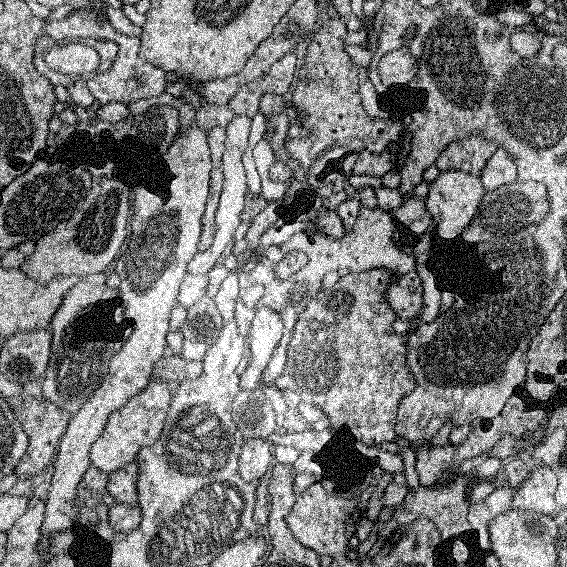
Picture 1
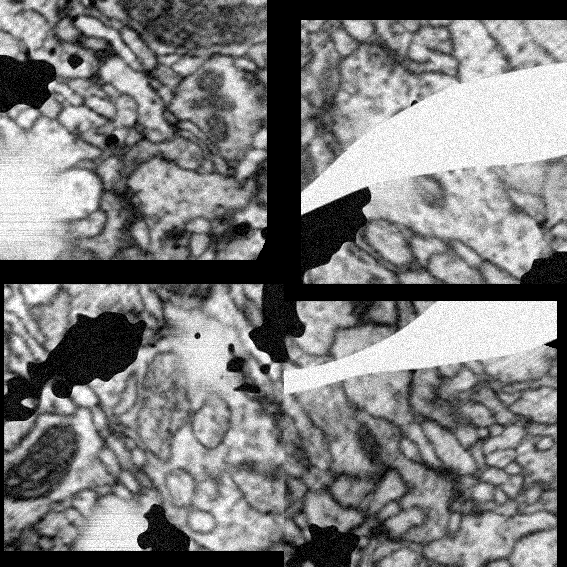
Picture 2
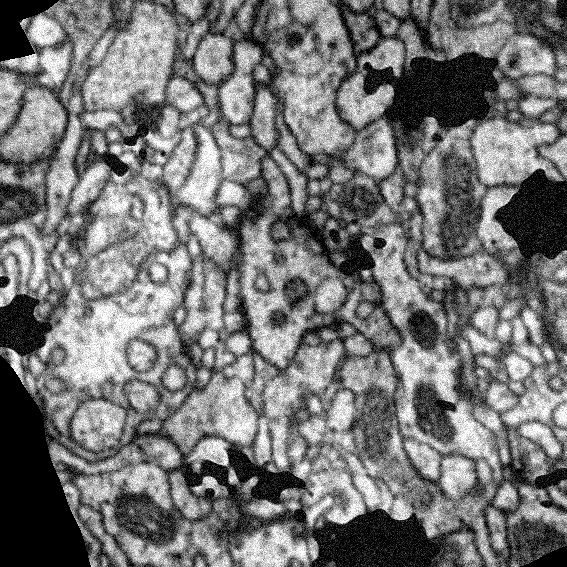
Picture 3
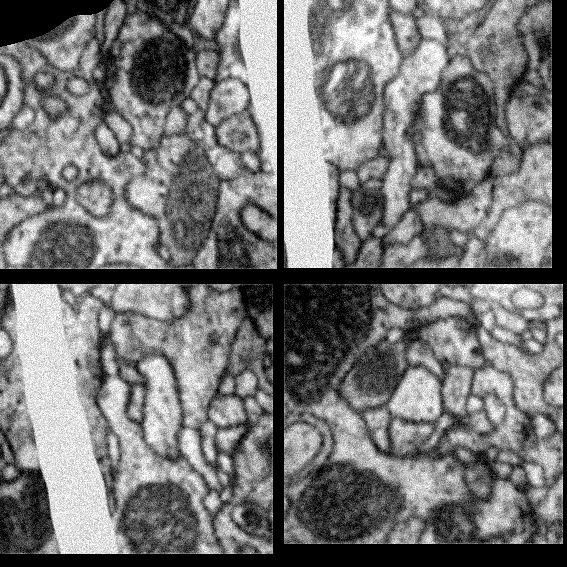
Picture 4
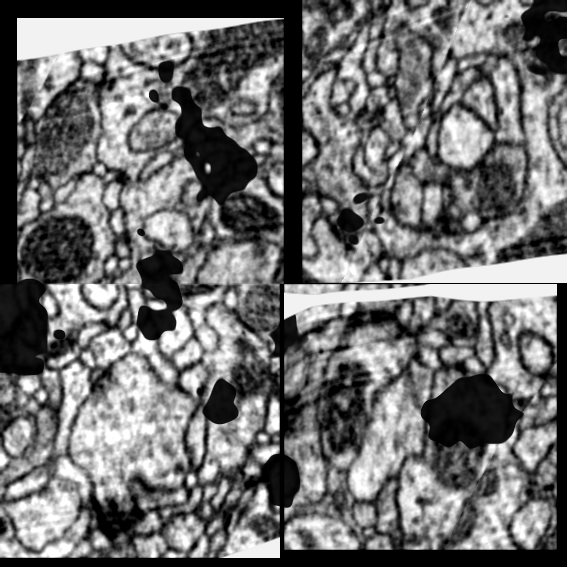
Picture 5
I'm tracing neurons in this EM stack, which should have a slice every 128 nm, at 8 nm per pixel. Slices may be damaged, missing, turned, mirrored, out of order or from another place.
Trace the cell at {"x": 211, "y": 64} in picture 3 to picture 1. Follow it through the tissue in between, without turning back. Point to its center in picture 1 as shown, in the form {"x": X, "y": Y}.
{"x": 238, "y": 560}

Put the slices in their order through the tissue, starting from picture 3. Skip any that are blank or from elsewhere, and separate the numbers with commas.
3, 2, 5, 4, 1

